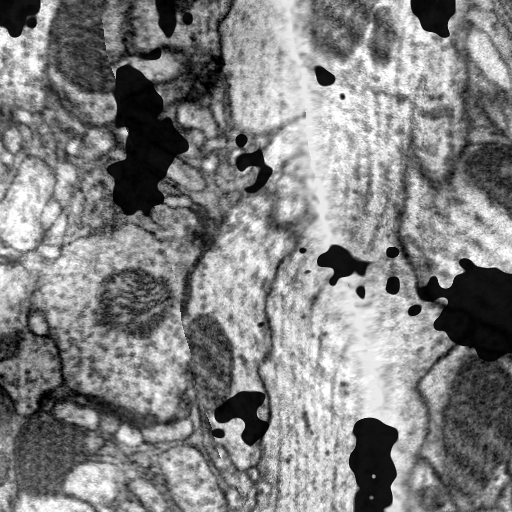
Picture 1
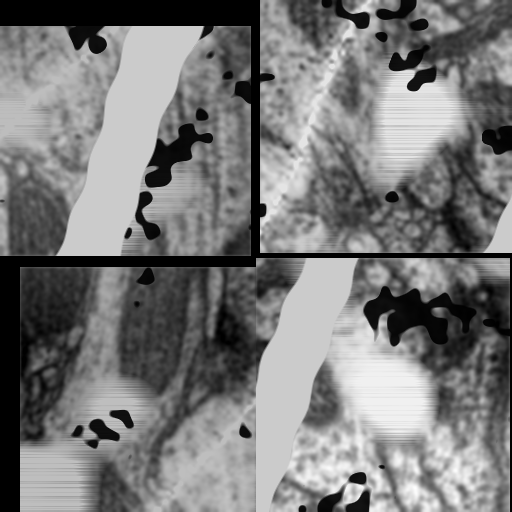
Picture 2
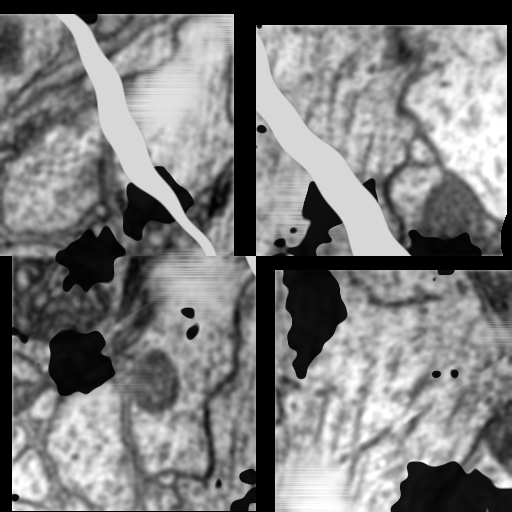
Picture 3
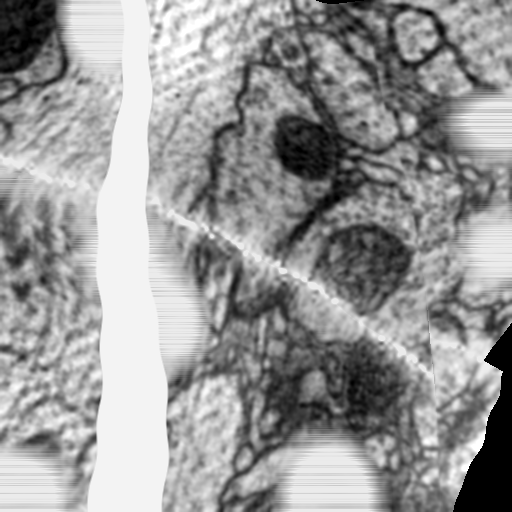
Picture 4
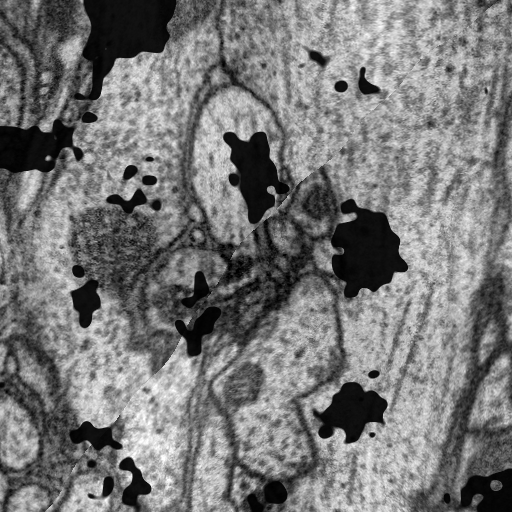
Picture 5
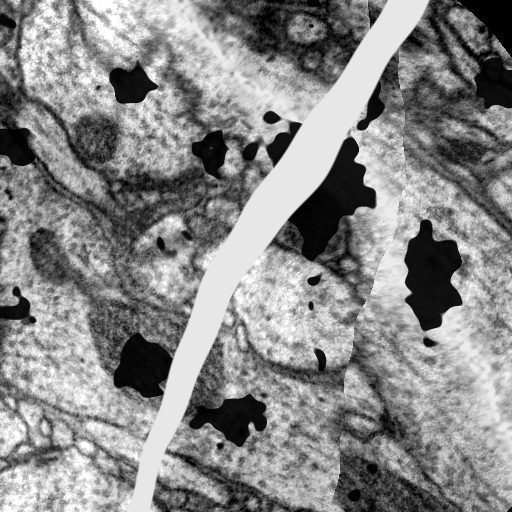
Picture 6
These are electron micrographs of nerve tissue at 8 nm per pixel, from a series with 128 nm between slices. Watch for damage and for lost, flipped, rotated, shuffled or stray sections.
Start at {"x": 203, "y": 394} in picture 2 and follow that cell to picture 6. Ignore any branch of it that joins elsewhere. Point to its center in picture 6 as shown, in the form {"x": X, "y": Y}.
{"x": 353, "y": 421}

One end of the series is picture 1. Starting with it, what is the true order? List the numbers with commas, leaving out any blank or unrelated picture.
1, 4, 3, 5, 6, 2

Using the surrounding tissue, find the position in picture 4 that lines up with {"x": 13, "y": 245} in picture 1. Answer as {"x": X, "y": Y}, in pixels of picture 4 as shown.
{"x": 449, "y": 324}

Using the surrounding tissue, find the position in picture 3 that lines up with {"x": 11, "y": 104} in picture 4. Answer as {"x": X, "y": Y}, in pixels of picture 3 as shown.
{"x": 410, "y": 135}

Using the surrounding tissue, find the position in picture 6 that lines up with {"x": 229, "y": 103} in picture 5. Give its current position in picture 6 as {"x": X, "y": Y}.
{"x": 356, "y": 412}

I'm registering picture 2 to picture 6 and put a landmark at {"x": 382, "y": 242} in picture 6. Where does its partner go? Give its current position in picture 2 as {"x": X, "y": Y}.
{"x": 53, "y": 174}

